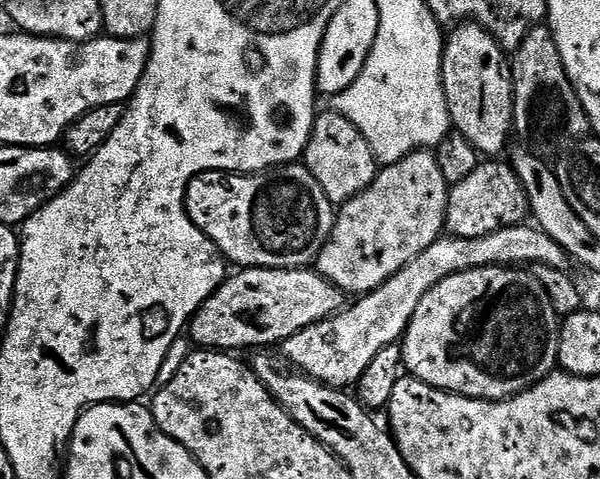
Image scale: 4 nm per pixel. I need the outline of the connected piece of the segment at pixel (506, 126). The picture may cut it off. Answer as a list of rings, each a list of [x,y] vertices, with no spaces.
[[[461,21],[450,31],[441,57],[441,76],[452,130],[467,137],[482,156],[500,156],[497,154],[508,145],[509,135],[514,134],[513,69],[507,52],[478,23]]]

